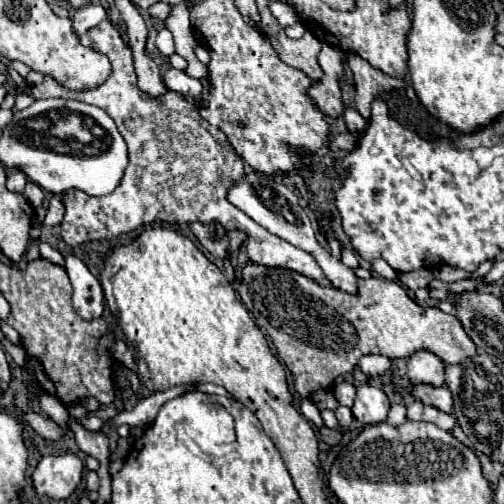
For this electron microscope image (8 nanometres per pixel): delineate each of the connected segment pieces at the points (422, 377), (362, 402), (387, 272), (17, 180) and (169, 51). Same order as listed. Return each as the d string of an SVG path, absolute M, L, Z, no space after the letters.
M415 351L407 359L407 375L411 383L429 383L429 385L445 385L445 375L443 375L443 361L433 355L431 351Z
M361 385L357 387L357 395L351 411L359 423L375 425L385 421L389 413L389 399L381 389L371 385Z
M377 259L376 261L372 262L372 270L374 272L385 279L395 282L399 281L399 273L393 270L386 261L382 261L381 259Z
M15 171L15 173L11 173L11 175L7 177L7 189L9 189L9 191L21 193L21 191L25 189L25 183L27 183L27 179L25 179L25 175L23 175L21 171Z
M161 29L159 31L159 37L157 37L157 49L161 51L161 55L173 55L175 53L175 47L173 47L173 35L171 35L171 31L167 31L167 29Z

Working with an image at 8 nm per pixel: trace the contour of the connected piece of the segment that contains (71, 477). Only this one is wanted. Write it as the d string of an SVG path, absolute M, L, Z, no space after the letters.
M73 453L47 455L39 461L33 483L39 493L53 499L67 499L75 493L83 475L83 461Z

